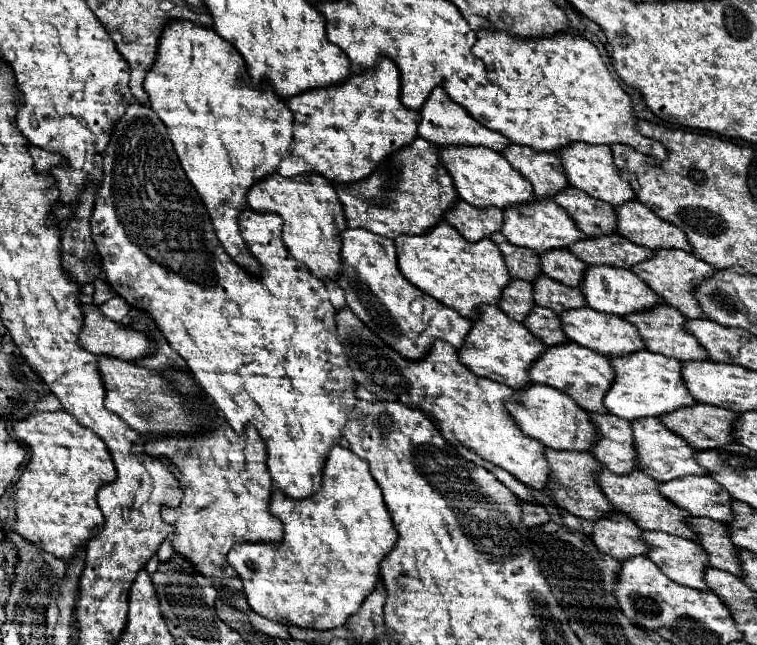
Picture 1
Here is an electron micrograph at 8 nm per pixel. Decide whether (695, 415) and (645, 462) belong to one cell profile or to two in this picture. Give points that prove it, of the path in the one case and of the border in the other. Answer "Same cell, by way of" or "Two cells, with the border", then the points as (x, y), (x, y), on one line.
Two cells, with the border (658, 417), (659, 421), (669, 431), (684, 439), (696, 450)

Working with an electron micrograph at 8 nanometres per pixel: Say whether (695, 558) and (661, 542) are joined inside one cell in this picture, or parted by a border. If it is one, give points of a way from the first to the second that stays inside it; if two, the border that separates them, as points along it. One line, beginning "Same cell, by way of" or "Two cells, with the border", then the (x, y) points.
Same cell, by way of (684, 553)

